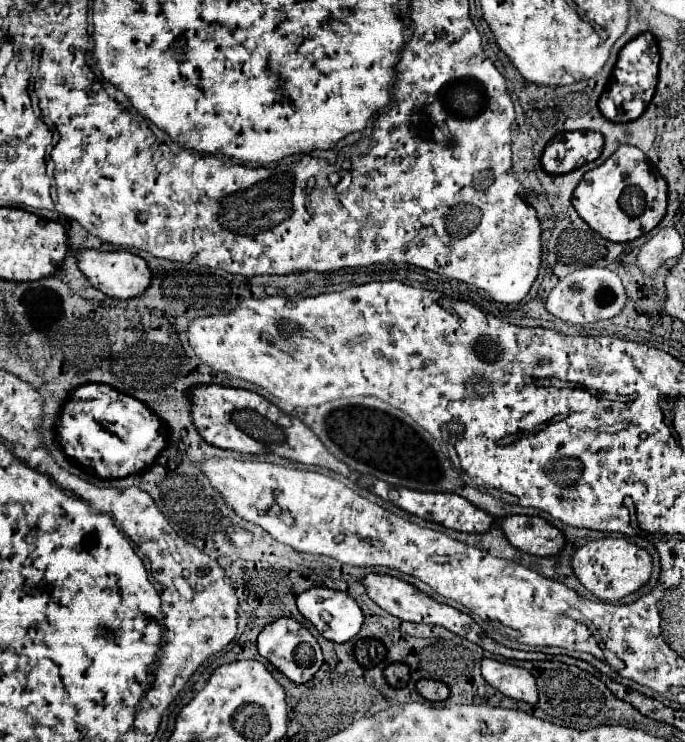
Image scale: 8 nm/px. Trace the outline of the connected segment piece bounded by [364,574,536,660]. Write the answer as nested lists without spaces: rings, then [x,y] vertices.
[[[368,574],[364,578],[364,586],[368,590],[368,596],[380,606],[384,608],[388,614],[400,618],[400,620],[408,620],[408,622],[418,622],[418,624],[436,624],[436,626],[442,626],[470,642],[476,642],[478,646],[490,650],[492,654],[498,654],[498,656],[504,656],[504,658],[518,658],[518,660],[536,660],[536,652],[520,652],[520,650],[510,650],[502,644],[496,644],[492,638],[488,638],[480,626],[464,612],[448,606],[448,604],[442,604],[442,602],[436,602],[434,598],[430,598],[428,594],[420,592],[416,586],[404,582],[404,580],[398,580],[394,576],[388,576],[388,574]]]

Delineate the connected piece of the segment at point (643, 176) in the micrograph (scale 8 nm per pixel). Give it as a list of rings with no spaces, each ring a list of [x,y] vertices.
[[[620,146],[602,166],[588,170],[576,186],[572,204],[578,216],[612,242],[632,242],[648,234],[666,214],[666,182],[654,164],[636,148]]]

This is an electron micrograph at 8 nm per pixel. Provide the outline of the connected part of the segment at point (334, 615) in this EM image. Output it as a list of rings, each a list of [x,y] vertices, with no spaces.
[[[312,588],[298,596],[298,610],[332,642],[348,642],[364,622],[356,600],[346,592],[332,588]]]

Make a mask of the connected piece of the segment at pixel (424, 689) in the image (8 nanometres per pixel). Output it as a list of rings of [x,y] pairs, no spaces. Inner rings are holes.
[[[418,680],[416,690],[430,702],[442,702],[442,700],[448,700],[450,696],[448,686],[440,680]]]

